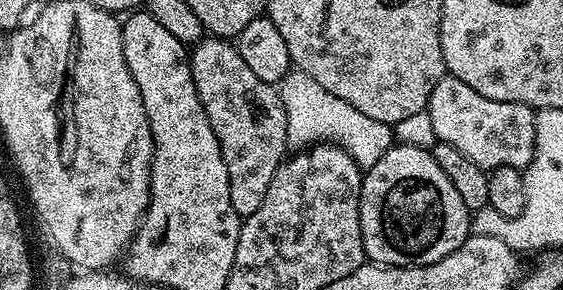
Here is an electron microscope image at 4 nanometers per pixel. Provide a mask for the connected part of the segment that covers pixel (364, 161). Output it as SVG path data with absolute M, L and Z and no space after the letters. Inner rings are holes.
M291 69L282 78L280 94L288 121L286 141L294 149L305 149L316 143L335 143L348 152L358 167L368 169L376 165L376 161L380 161L380 157L384 157L390 147L395 146L396 140L399 144L419 147L425 151L430 151L436 142L432 117L426 110L393 126L384 121L372 121L372 117L360 113L360 109L352 109L348 101L340 101L340 97L332 97L332 93L320 89L320 85L316 85L308 73L297 69ZM394 135L398 139L394 139Z

